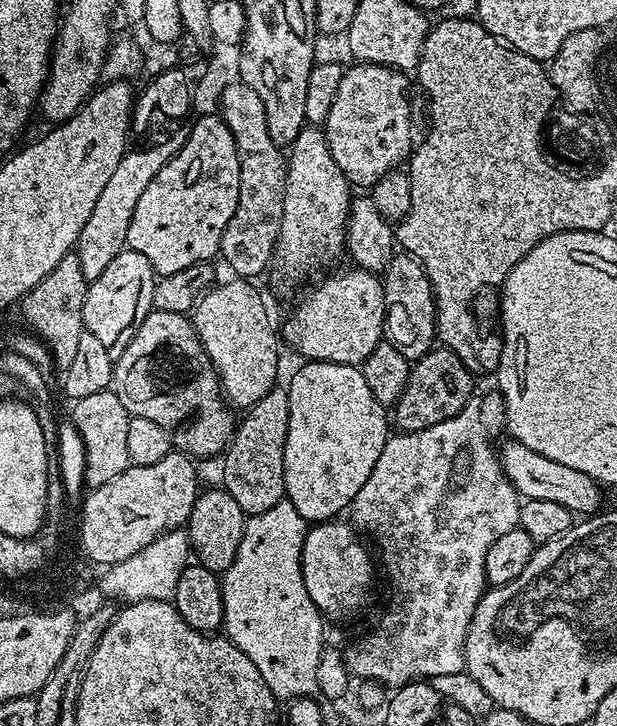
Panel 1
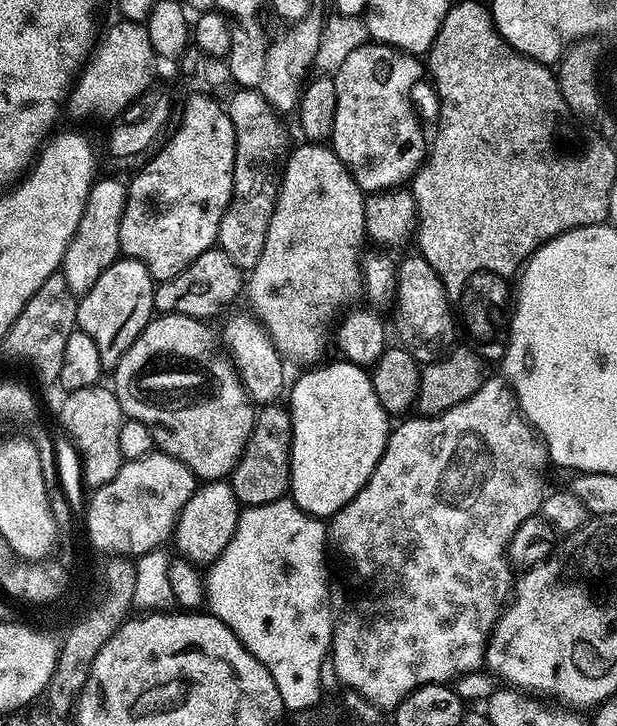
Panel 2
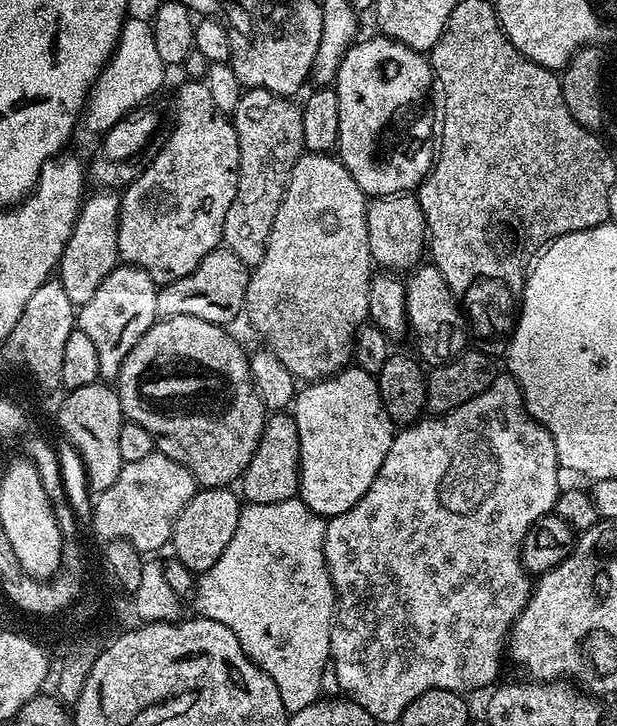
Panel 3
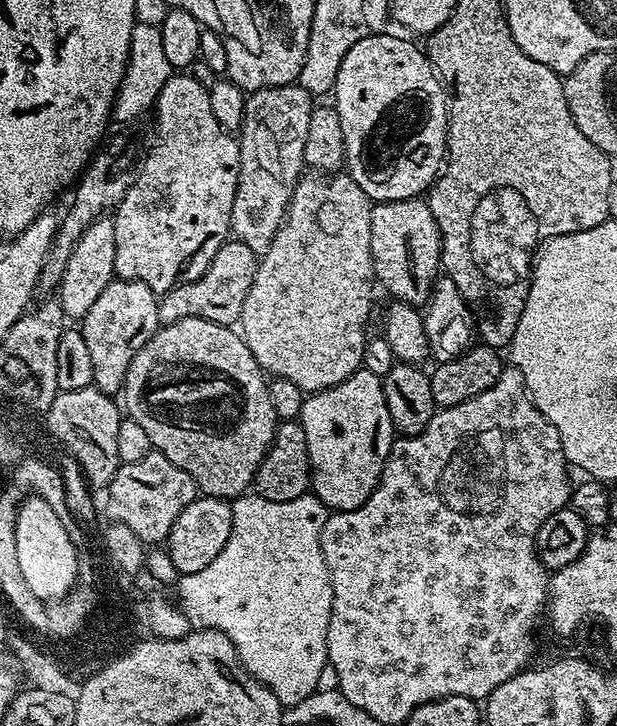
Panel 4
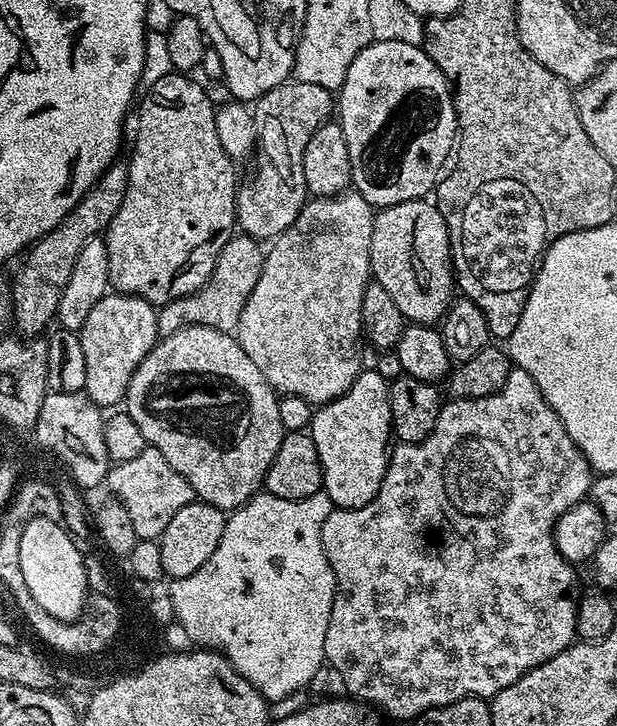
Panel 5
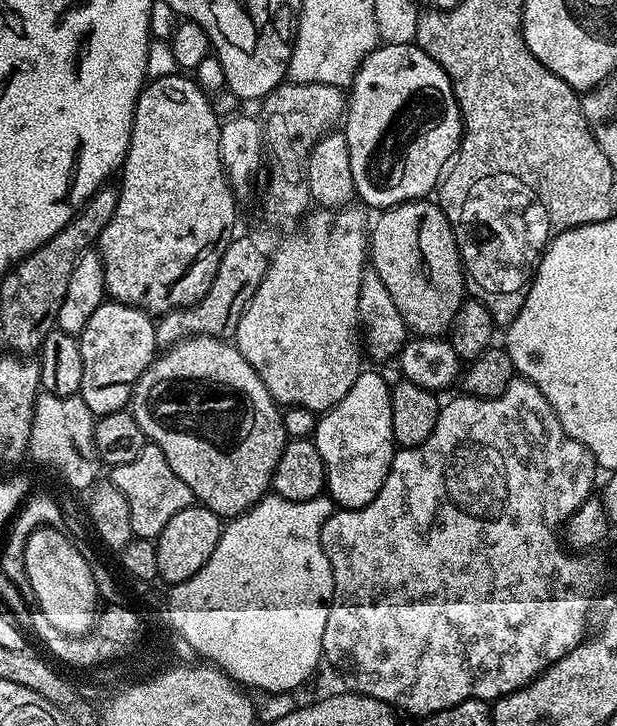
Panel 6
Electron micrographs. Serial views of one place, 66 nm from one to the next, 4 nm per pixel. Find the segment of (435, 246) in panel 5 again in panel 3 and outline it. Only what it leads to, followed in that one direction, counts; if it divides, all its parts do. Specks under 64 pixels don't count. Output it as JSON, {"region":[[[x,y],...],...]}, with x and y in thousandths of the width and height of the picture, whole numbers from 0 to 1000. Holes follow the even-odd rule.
{"region":[[[640,264],[637,270],[606,270],[596,275],[593,295],[596,337],[605,360],[622,372],[666,372],[682,362],[690,347],[694,309],[687,304],[684,284],[673,269]]]}

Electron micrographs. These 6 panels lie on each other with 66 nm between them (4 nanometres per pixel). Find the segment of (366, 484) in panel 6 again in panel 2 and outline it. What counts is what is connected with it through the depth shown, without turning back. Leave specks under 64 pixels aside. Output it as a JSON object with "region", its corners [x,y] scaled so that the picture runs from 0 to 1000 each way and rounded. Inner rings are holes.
{"region":[[[546,494],[546,501],[525,501],[506,504],[501,512],[493,512],[480,525],[472,525],[470,539],[464,545],[464,561],[473,569],[473,618],[470,620],[470,631],[467,636],[467,671],[470,674],[470,686],[486,698],[491,705],[514,713],[536,713],[545,709],[548,702],[554,702],[569,689],[577,685],[580,675],[587,675],[587,669],[593,669],[593,664],[600,658],[600,653],[606,653],[606,642],[613,642],[613,636],[619,631],[619,625],[626,620],[626,609],[632,594],[632,569],[622,563],[619,554],[613,554],[613,543],[606,543],[606,532],[603,521],[595,506],[571,501],[566,496]]]}

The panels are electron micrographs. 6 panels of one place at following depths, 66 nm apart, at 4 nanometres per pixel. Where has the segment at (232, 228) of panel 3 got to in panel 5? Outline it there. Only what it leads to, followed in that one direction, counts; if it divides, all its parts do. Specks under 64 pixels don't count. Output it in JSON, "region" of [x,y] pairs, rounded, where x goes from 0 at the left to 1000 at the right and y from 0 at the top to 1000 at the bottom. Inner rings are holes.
{"region":[[[481,109],[444,118],[444,124],[425,129],[420,138],[413,139],[412,158],[418,200],[412,209],[415,244],[397,264],[394,260],[382,266],[382,307],[394,324],[408,325],[423,333],[439,333],[473,310],[476,300],[483,300],[502,270],[489,240],[489,218],[496,212],[496,196],[502,196],[509,179],[515,179],[520,171],[536,161],[532,160],[536,154],[540,158],[541,132],[533,123]]]}

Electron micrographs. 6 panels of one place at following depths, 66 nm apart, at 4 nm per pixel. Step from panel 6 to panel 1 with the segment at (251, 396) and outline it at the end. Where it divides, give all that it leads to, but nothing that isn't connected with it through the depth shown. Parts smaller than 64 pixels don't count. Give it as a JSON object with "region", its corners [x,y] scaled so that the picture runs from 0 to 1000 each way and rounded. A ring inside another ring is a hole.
{"region":[[[241,430],[230,449],[224,449],[224,460],[211,466],[211,477],[204,477],[196,490],[186,492],[178,534],[186,540],[191,554],[204,559],[209,573],[243,576],[243,581],[263,587],[263,592],[279,602],[280,618],[313,631],[355,629],[382,594],[386,579],[363,550],[350,506],[324,475],[318,450],[297,430]]]}

